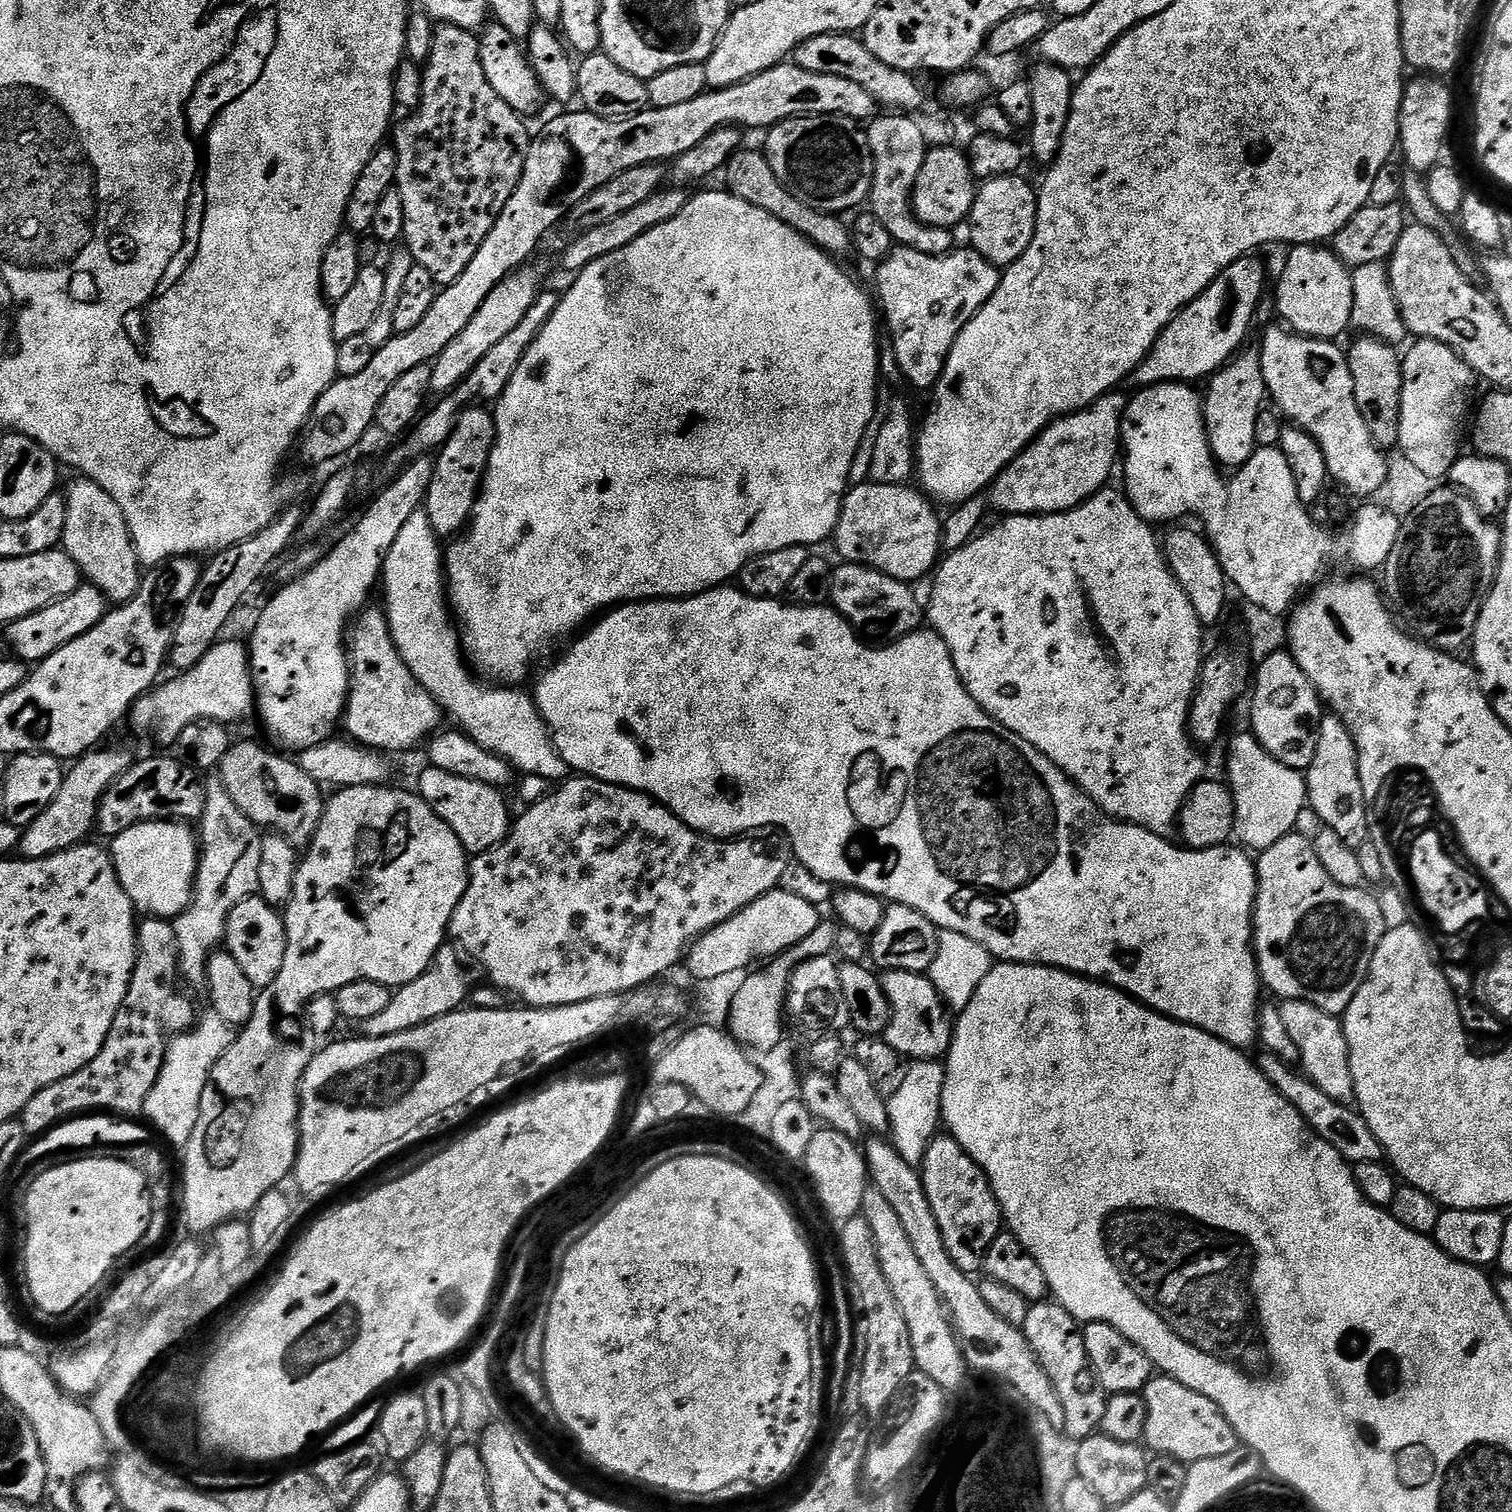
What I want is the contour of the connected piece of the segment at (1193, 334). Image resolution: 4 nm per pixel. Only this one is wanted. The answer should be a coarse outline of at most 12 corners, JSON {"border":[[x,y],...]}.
{"border":[[1249,254],[1162,330],[1137,389],[1211,378],[1240,352],[1264,296]]}

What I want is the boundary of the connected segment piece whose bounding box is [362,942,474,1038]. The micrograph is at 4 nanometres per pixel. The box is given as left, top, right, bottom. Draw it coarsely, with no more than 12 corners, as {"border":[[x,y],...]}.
{"border":[[445,942],[363,1035],[402,1034],[463,1009],[474,987]]}

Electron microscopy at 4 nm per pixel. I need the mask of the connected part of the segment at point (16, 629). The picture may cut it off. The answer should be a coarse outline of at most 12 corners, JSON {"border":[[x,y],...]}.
{"border":[[102,590],[74,594],[7,625],[11,655],[39,662],[109,611]]}

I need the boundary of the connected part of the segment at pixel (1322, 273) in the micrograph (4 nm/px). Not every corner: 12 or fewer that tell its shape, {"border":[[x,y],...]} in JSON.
{"border":[[1297,244],[1276,284],[1281,321],[1335,341],[1352,323],[1353,273]]}

